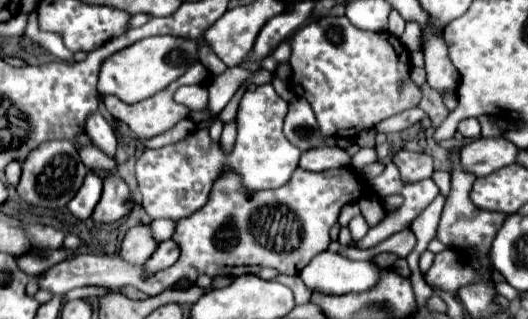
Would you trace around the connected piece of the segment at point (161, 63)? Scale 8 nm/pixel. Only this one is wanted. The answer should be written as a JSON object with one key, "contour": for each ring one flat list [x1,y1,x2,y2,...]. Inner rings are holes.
{"contour":[[157,35,133,43,129,49,121,49,101,65,97,91,101,95,117,95,125,103,137,103,153,93,165,89,177,77,181,77,193,63,199,61,199,43,195,39]]}

